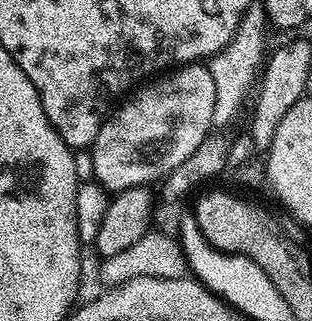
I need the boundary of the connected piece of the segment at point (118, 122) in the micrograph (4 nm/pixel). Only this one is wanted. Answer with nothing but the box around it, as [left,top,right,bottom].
[90,65,216,192]

